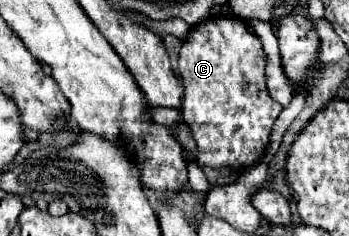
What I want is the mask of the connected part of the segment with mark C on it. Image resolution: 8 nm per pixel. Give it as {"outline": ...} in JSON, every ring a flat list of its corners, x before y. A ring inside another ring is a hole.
{"outline":[[221,16,209,18,191,30,189,42,181,46,179,52,179,72,183,76,185,100,183,100,183,118,189,124,193,138,197,142,197,162,211,168,231,168,245,170,253,168,265,156,265,148,269,142,271,128,283,110,279,102,275,102,265,86,265,52,255,34,251,34,249,26,241,18]]}

